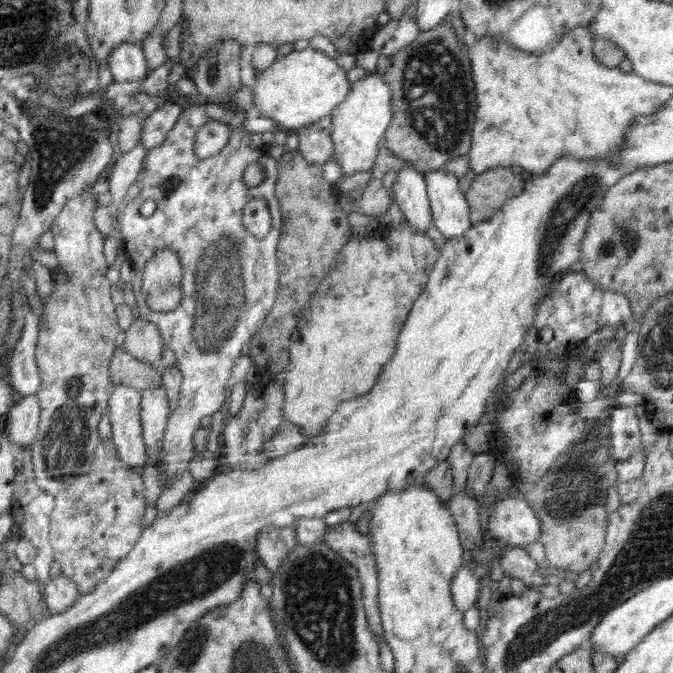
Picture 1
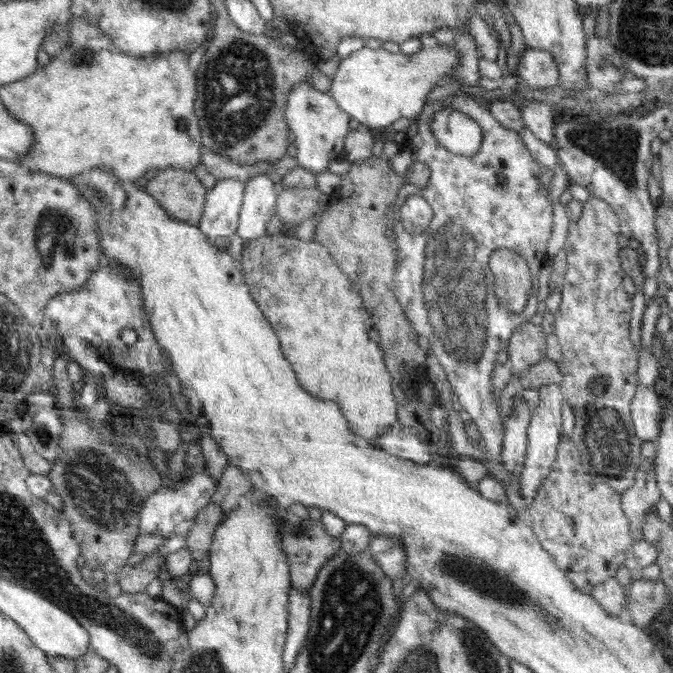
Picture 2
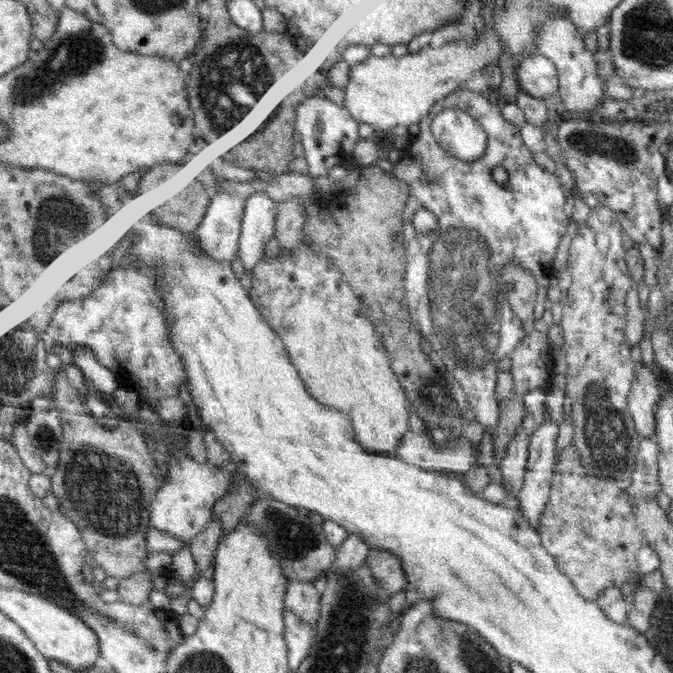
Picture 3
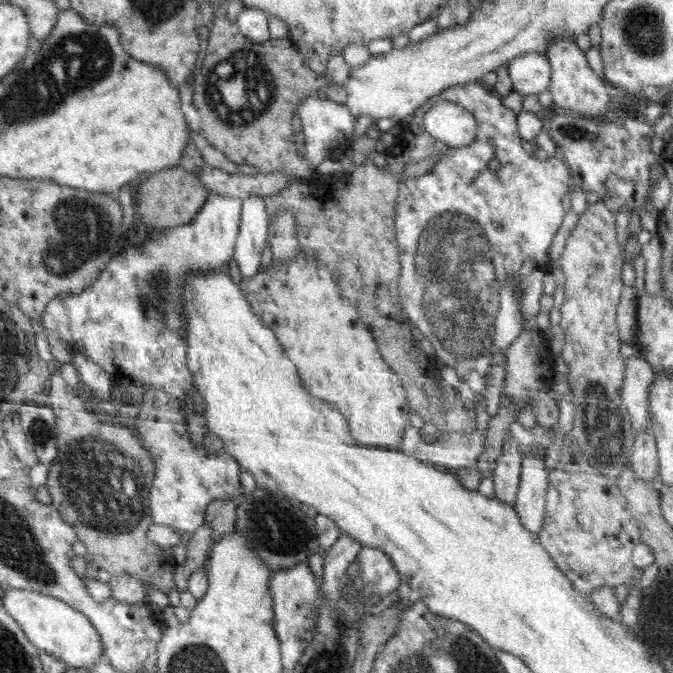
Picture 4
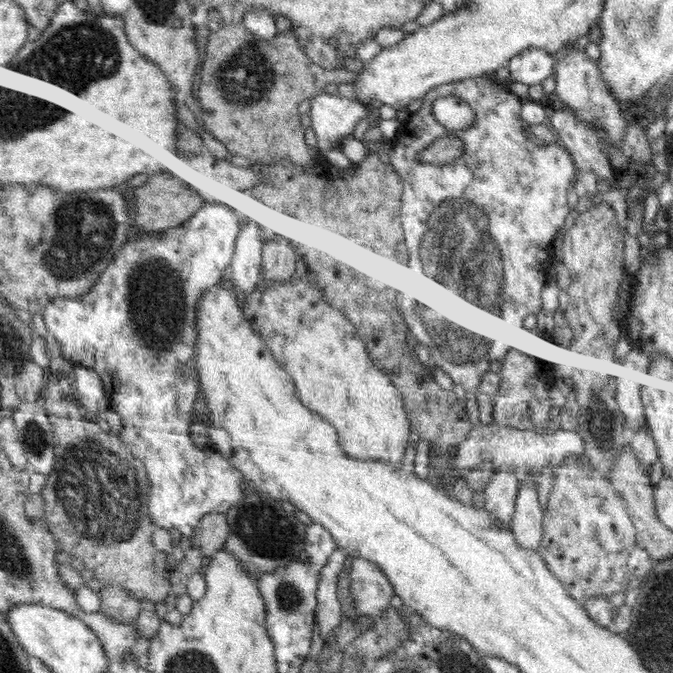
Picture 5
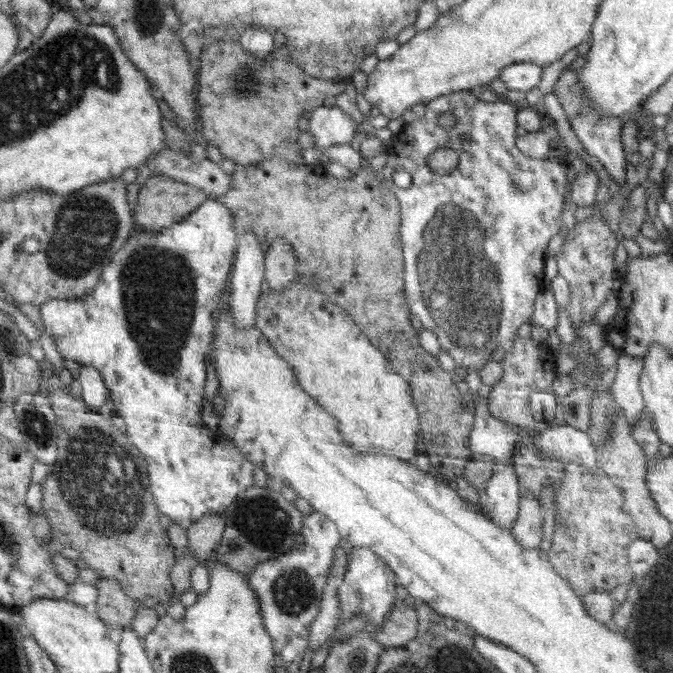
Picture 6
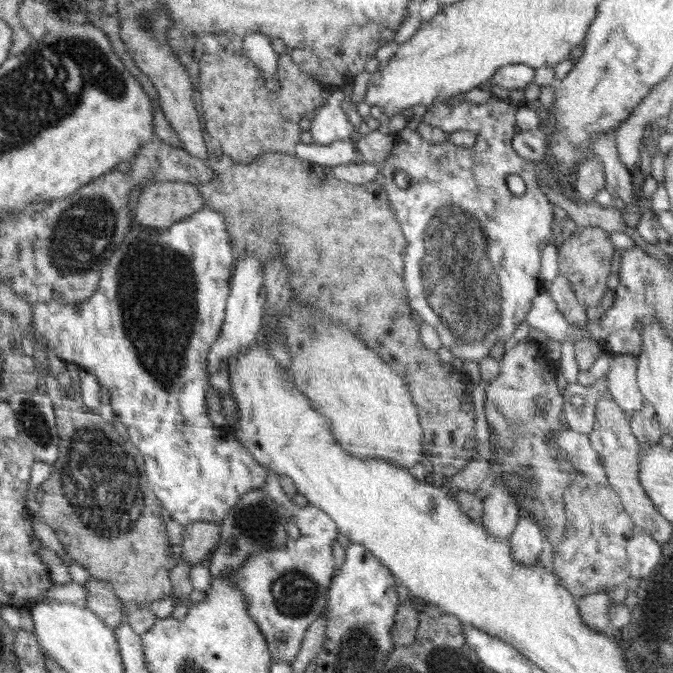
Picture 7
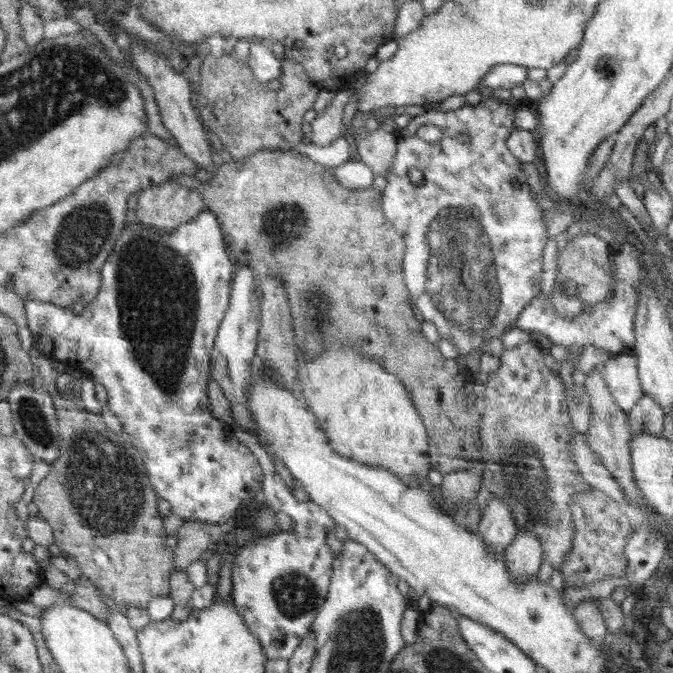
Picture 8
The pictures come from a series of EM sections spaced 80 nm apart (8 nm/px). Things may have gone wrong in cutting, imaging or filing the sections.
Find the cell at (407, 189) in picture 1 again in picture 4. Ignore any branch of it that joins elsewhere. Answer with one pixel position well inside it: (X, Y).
(253, 239)

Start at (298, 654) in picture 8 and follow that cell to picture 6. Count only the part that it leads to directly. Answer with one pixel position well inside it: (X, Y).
(330, 611)

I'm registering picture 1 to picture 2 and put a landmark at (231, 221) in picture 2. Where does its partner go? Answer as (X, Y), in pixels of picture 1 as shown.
(441, 221)

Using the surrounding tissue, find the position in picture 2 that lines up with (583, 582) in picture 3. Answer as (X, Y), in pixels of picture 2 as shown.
(578, 576)

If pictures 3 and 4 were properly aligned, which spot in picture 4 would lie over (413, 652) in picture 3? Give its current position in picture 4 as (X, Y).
(409, 647)

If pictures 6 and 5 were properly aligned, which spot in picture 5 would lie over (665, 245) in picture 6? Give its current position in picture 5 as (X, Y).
(669, 236)

